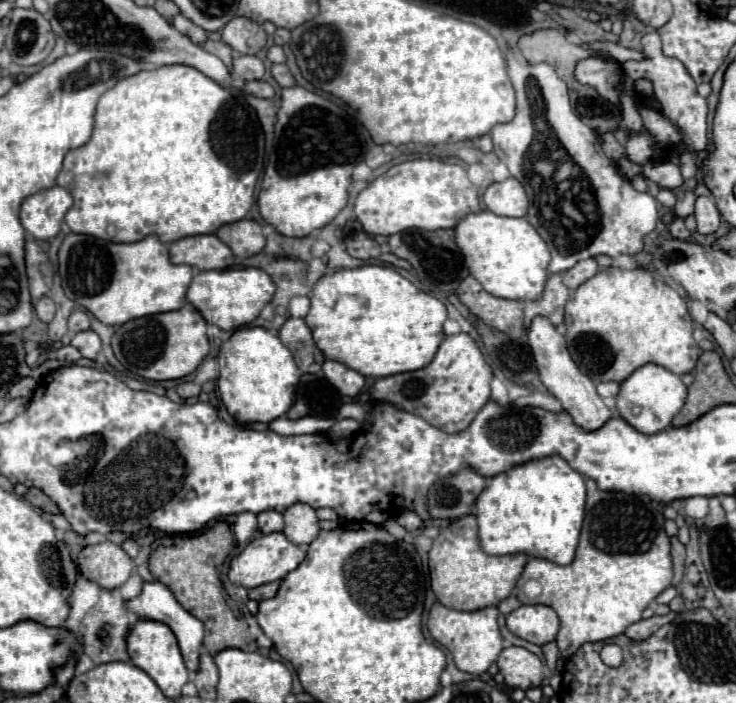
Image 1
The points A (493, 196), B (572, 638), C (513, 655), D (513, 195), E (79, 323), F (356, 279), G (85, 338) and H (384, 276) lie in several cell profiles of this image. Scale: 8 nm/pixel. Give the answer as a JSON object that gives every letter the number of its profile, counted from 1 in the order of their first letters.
{"A":1,"B":2,"C":3,"D":1,"E":4,"F":5,"G":6,"H":5}

